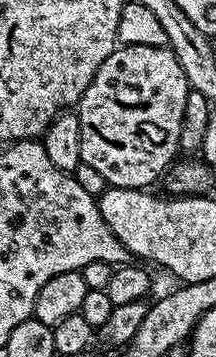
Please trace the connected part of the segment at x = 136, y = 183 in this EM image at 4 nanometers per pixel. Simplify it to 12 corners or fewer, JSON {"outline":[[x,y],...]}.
{"outline":[[117,46],[78,104],[81,163],[151,188],[189,90],[171,47]]}

